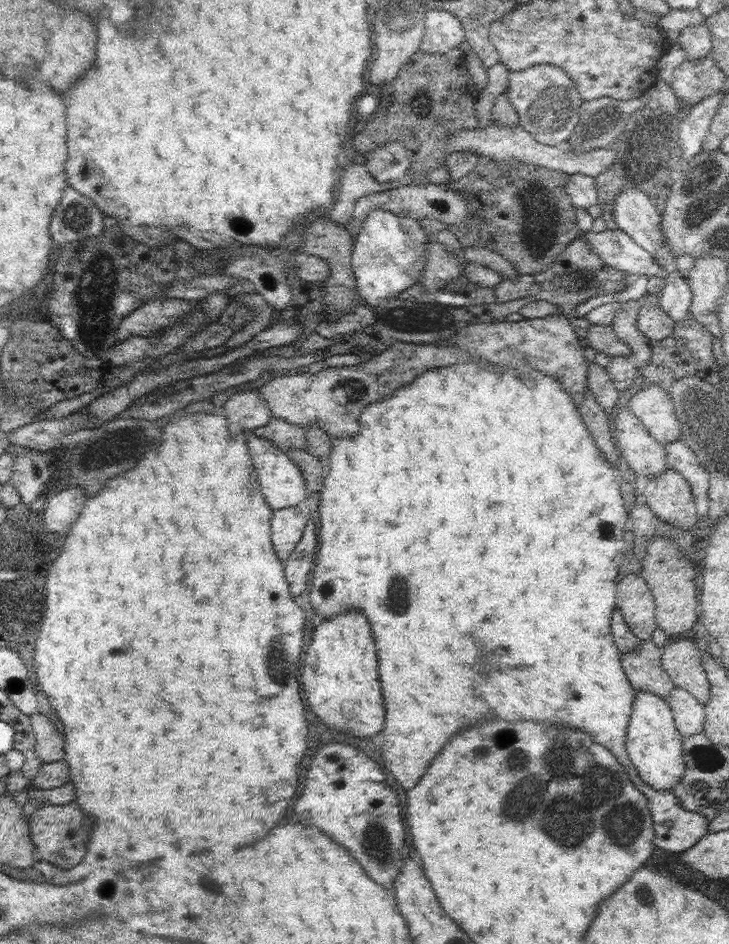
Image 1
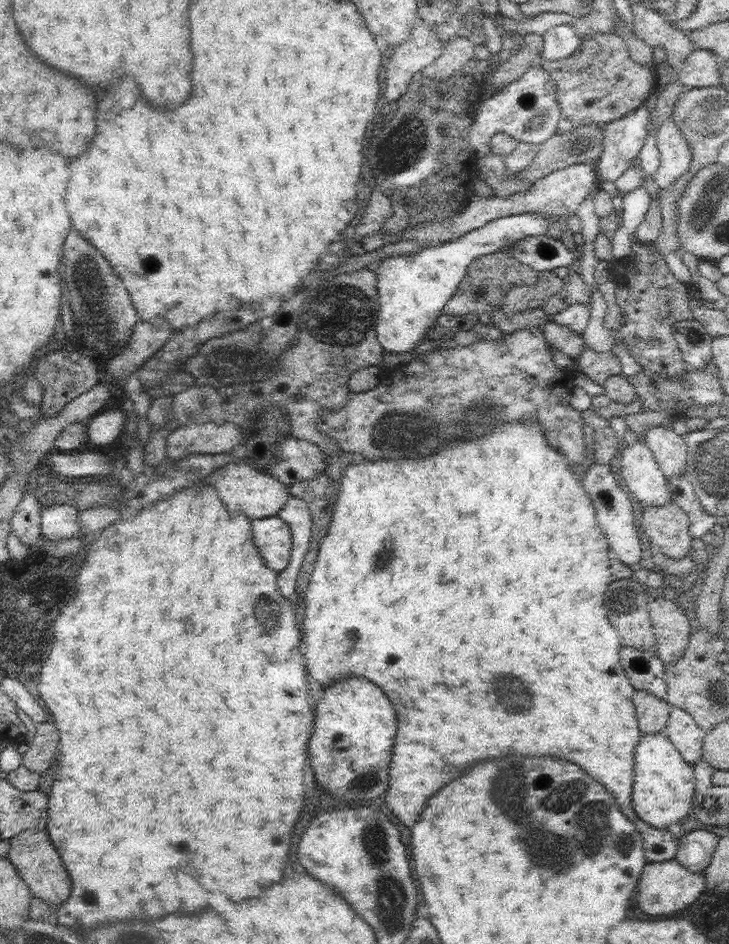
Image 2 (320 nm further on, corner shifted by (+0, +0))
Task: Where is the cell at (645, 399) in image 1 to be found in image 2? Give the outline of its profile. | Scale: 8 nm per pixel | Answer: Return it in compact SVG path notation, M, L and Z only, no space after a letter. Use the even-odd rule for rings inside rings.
M650 426L644 432L644 440L669 481L687 473L685 440L683 436L676 434L671 426Z

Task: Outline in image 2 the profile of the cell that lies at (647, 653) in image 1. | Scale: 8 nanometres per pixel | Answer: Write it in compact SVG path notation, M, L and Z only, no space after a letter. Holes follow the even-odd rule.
M634 690L633 704L638 718L639 729L645 734L665 732L672 704L660 700L646 691Z

